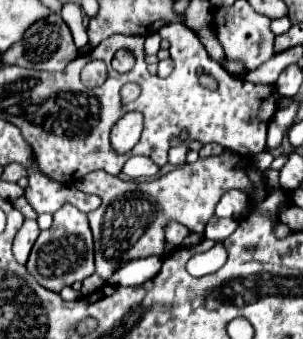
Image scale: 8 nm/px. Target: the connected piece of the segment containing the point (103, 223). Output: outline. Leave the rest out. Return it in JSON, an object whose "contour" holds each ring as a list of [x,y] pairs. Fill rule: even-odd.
{"contour":[[[224,151],[218,157],[198,159],[196,163],[186,163],[154,181],[122,181],[106,171],[94,171],[74,185],[84,193],[96,193],[102,197],[102,205],[88,213],[90,229],[94,233],[96,249],[96,273],[108,281],[108,277],[118,269],[118,265],[142,259],[142,257],[162,257],[164,255],[164,227],[170,219],[182,223],[190,233],[204,233],[206,221],[214,215],[214,207],[220,197],[230,189],[240,189],[252,195],[248,175],[244,173],[250,159]]]}

